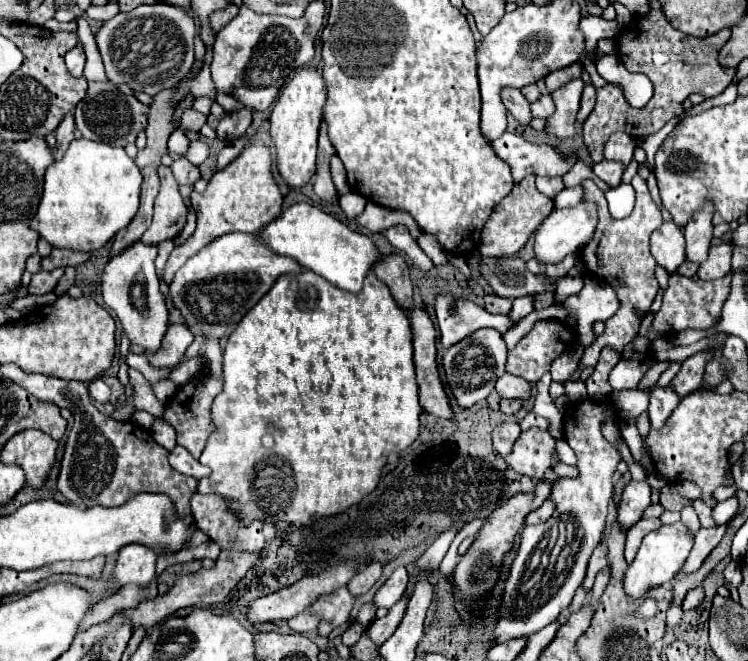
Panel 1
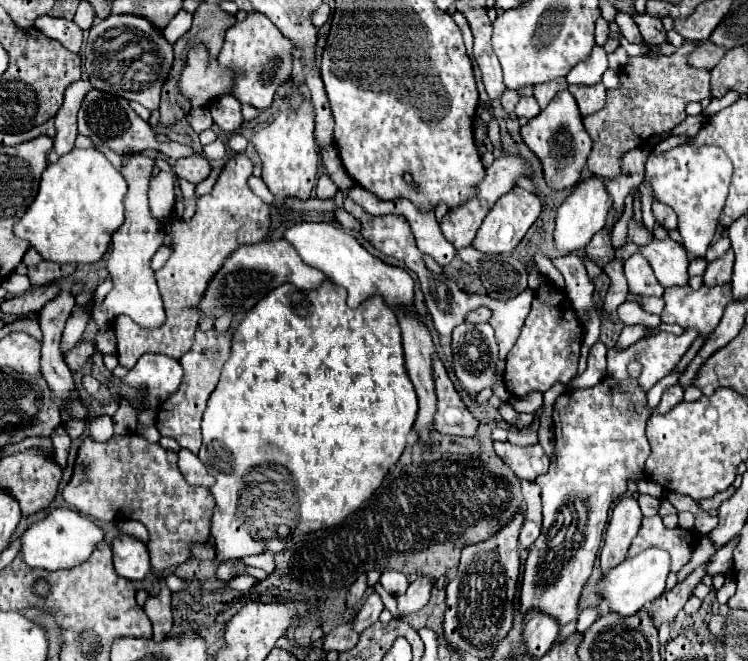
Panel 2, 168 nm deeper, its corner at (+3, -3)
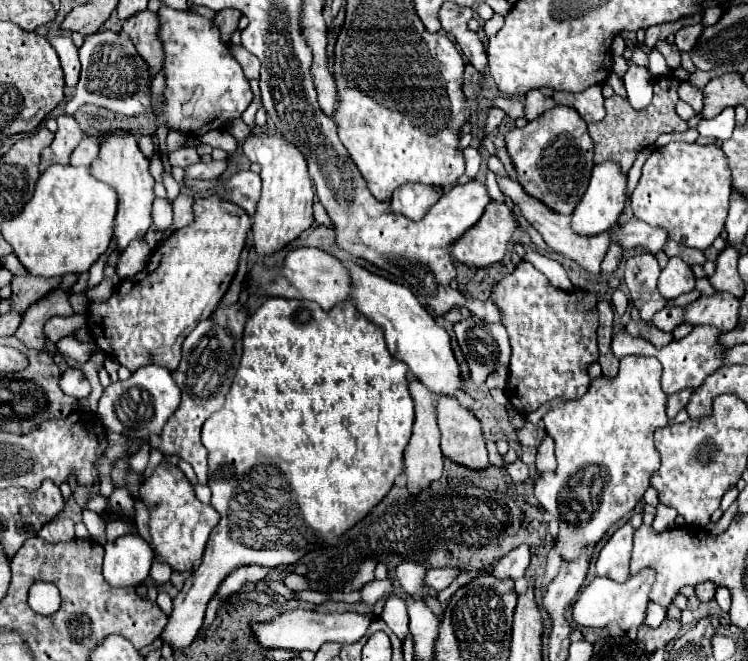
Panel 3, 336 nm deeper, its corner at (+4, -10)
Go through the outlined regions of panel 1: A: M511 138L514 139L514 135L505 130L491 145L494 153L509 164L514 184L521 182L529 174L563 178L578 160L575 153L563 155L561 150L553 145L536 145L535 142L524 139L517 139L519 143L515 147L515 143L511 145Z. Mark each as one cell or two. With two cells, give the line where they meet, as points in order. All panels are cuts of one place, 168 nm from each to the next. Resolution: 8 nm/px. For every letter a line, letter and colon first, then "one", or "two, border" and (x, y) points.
A: one

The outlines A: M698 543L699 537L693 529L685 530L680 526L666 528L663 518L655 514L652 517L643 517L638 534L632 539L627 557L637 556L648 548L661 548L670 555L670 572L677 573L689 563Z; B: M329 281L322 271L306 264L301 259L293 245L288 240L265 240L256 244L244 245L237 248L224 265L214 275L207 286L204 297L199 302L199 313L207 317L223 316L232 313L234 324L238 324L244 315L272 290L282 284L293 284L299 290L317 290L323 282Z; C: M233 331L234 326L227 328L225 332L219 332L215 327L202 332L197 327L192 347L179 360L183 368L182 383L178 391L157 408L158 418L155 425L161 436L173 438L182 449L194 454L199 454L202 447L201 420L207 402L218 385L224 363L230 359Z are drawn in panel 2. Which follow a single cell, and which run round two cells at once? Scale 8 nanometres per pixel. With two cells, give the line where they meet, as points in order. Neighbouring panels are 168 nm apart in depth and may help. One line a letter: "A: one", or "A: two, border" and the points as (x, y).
A: one
B: one
C: one

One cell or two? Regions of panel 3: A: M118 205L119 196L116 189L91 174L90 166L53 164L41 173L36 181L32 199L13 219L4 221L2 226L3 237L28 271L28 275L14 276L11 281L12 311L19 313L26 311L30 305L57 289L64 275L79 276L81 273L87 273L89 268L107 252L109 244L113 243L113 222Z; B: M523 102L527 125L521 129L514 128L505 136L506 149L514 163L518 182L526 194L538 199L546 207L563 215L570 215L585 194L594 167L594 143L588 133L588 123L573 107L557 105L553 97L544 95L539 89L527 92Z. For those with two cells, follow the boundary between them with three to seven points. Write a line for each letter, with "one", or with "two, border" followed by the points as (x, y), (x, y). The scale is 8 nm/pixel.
A: two, border (28, 274), (45, 276), (62, 277)
B: two, border (557, 105), (542, 114), (528, 121)

